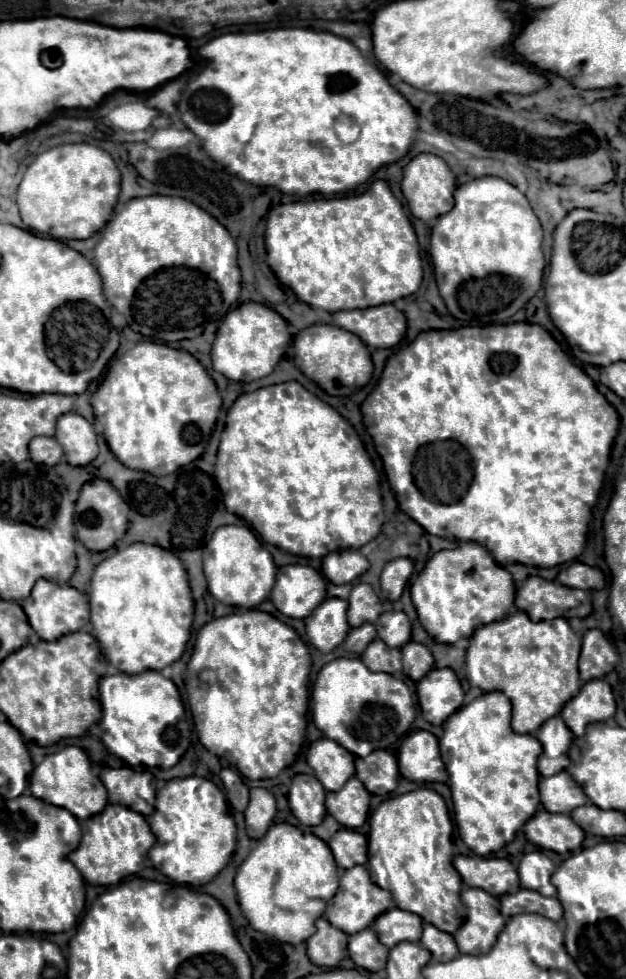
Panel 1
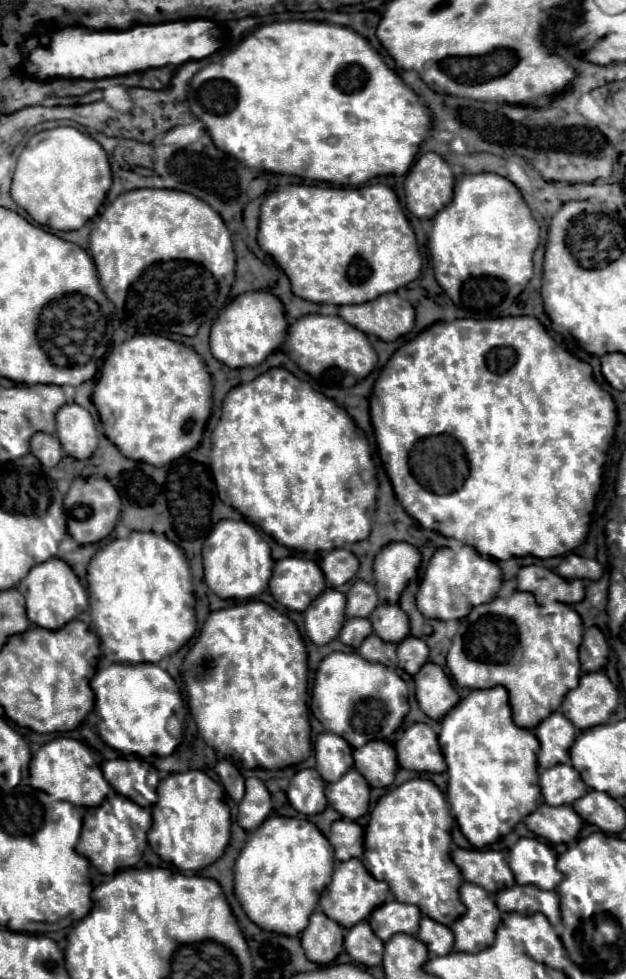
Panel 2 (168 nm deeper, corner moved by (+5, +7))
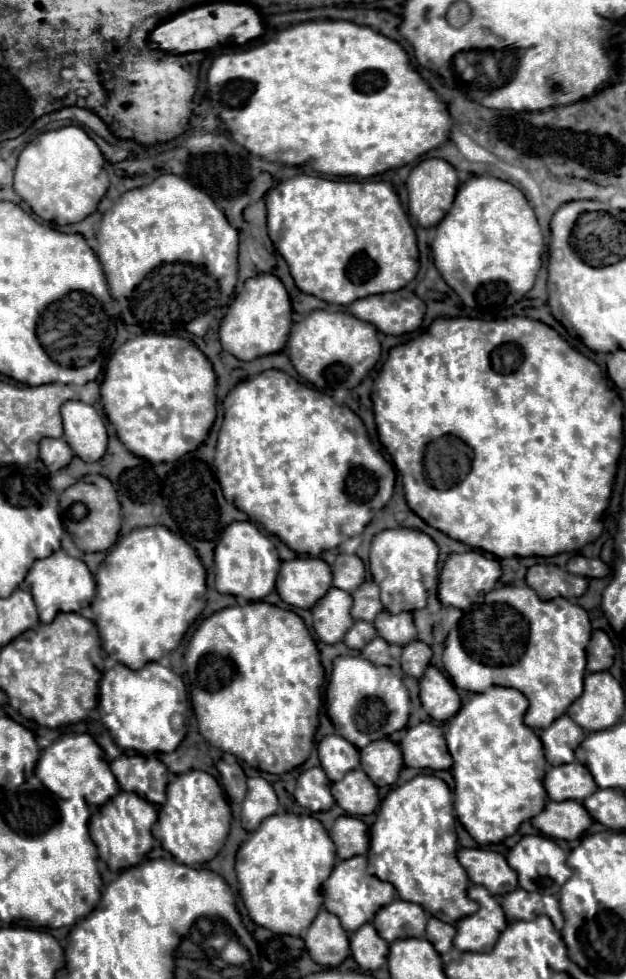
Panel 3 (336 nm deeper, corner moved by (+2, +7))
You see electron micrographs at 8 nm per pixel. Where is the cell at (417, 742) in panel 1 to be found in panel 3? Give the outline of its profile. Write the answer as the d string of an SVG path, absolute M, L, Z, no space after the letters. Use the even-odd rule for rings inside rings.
M419 723L417 727L407 729L399 747L407 767L439 771L449 769L453 763L441 727L431 723Z

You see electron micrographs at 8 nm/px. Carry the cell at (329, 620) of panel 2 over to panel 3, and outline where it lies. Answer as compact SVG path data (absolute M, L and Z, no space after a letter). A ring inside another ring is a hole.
M331 587L329 593L311 609L313 629L323 643L337 643L343 639L347 629L353 625L351 617L353 599L349 593Z

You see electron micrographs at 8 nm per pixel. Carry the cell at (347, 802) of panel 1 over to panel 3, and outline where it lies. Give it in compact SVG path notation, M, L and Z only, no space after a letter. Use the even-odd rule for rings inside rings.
M353 769L345 779L331 785L331 793L341 809L349 815L369 815L379 807L379 793L363 769Z

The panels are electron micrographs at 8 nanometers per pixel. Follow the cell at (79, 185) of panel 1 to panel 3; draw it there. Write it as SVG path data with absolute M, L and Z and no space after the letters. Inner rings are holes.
M69 125L45 131L27 143L17 161L13 189L41 219L63 227L95 213L109 189L109 171L97 143L81 127Z

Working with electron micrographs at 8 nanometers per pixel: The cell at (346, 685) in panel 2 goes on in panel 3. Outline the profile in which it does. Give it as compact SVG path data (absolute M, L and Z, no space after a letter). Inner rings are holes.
M337 657L333 659L333 671L325 691L327 713L335 725L335 733L345 737L349 743L363 749L369 741L389 737L403 729L409 719L409 693L401 677L397 677L385 665L373 665L361 657Z

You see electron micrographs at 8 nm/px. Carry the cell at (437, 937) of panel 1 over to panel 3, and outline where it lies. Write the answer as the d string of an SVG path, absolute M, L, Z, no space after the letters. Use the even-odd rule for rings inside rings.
M435 917L429 919L427 923L427 931L425 931L425 939L437 949L439 955L445 955L451 951L453 947L453 937L455 937L455 927L449 923L443 923Z

